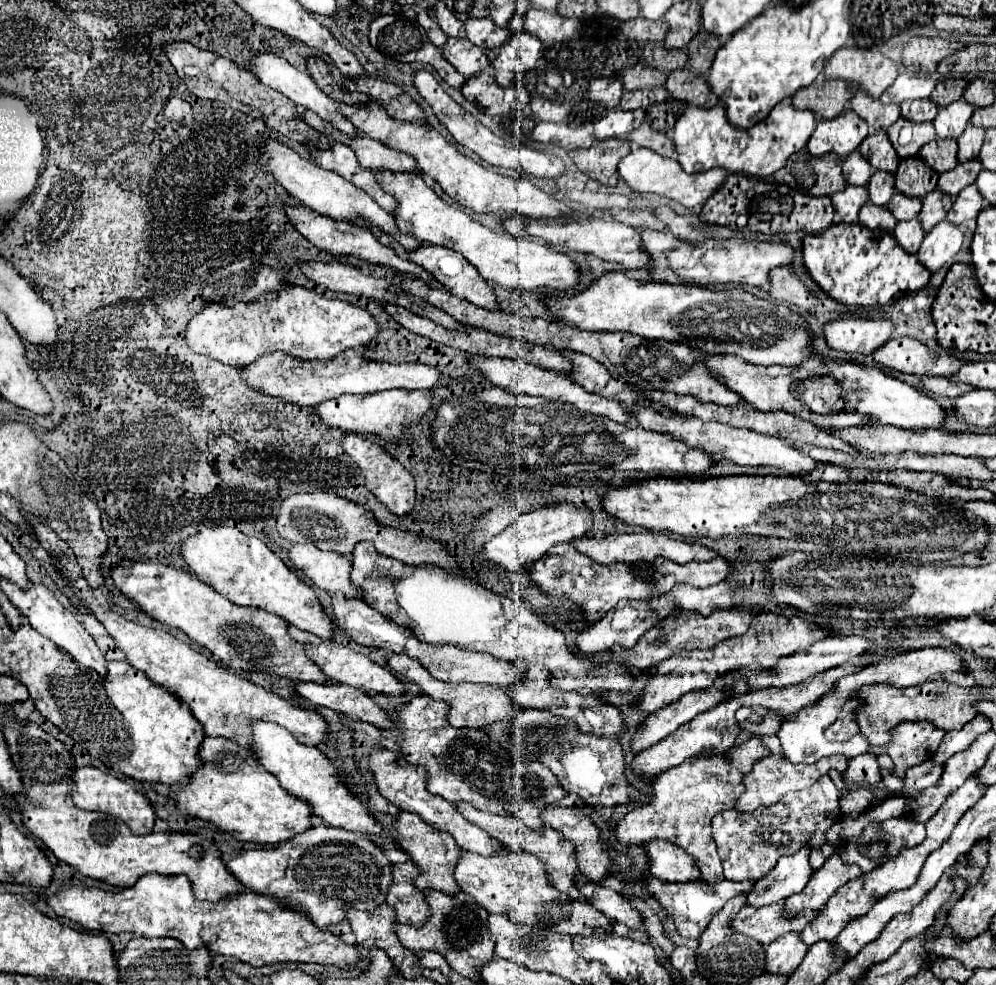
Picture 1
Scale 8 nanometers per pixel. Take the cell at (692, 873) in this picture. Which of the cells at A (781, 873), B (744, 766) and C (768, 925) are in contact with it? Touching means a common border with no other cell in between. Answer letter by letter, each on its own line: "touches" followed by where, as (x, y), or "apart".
A: apart
B: touches (682, 849)
C: apart

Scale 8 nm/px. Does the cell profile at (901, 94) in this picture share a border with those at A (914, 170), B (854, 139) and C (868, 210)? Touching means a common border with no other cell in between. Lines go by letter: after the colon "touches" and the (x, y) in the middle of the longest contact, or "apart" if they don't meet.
A: apart
B: apart
C: apart

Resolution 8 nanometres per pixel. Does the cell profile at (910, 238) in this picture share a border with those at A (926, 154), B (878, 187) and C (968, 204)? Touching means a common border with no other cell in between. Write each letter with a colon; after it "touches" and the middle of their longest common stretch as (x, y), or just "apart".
A: apart
B: apart
C: apart

